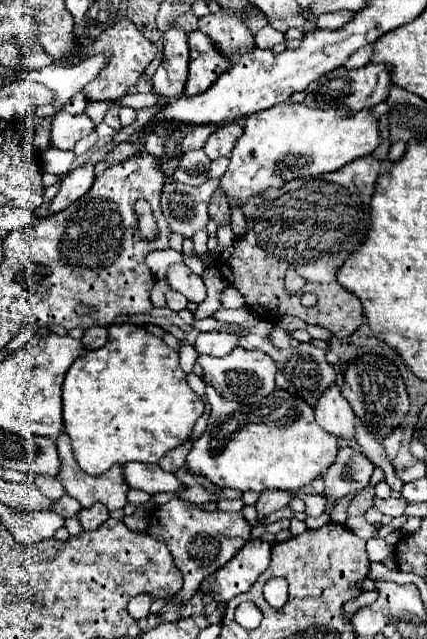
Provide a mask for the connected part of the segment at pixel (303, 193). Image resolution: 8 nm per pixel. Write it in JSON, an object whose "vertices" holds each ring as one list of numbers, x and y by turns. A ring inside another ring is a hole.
{"vertices":[[369,155,333,173,299,177,279,189,269,187,259,197,251,197,241,209,247,221,245,235,233,241,231,251,223,251,217,257,221,275,245,297,245,305,261,319,277,321,281,315,291,315,307,325,329,329,337,339,353,335,363,323,363,307,351,291,345,291,337,283,335,275,343,261,363,243,371,227,369,203,377,177,379,161],[289,267,307,279,299,295,285,291,283,279],[303,293,317,295,317,305,305,309,299,301]]}

